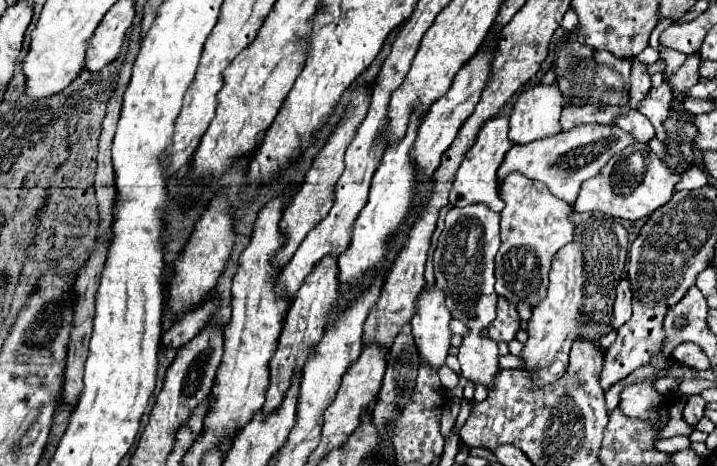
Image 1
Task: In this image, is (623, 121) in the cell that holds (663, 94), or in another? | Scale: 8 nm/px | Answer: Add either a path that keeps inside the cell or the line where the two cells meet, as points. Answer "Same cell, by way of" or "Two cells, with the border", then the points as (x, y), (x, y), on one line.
Two cells, with the border (637, 109), (639, 112), (641, 112), (641, 114), (644, 114), (650, 120), (651, 124), (653, 124), (653, 126), (655, 127), (656, 136)

